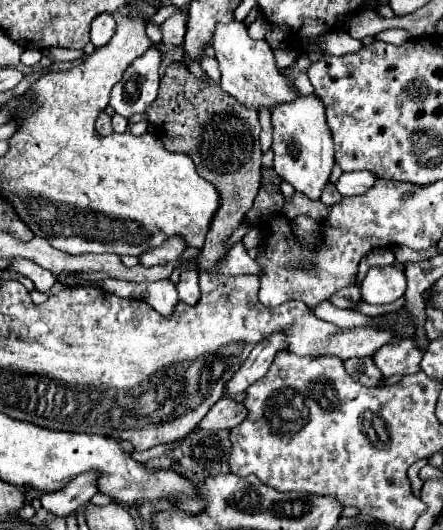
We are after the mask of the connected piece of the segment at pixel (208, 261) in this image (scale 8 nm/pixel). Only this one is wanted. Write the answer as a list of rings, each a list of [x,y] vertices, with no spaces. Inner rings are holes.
[[[171,64],[161,78],[159,94],[151,102],[151,108],[147,108],[145,116],[155,126],[155,136],[163,146],[169,152],[191,156],[199,176],[209,180],[221,194],[221,208],[213,218],[211,232],[207,234],[199,256],[199,270],[211,272],[217,260],[227,254],[227,240],[251,210],[253,198],[261,186],[261,126],[257,112],[221,92],[213,82],[199,80],[183,64]]]

